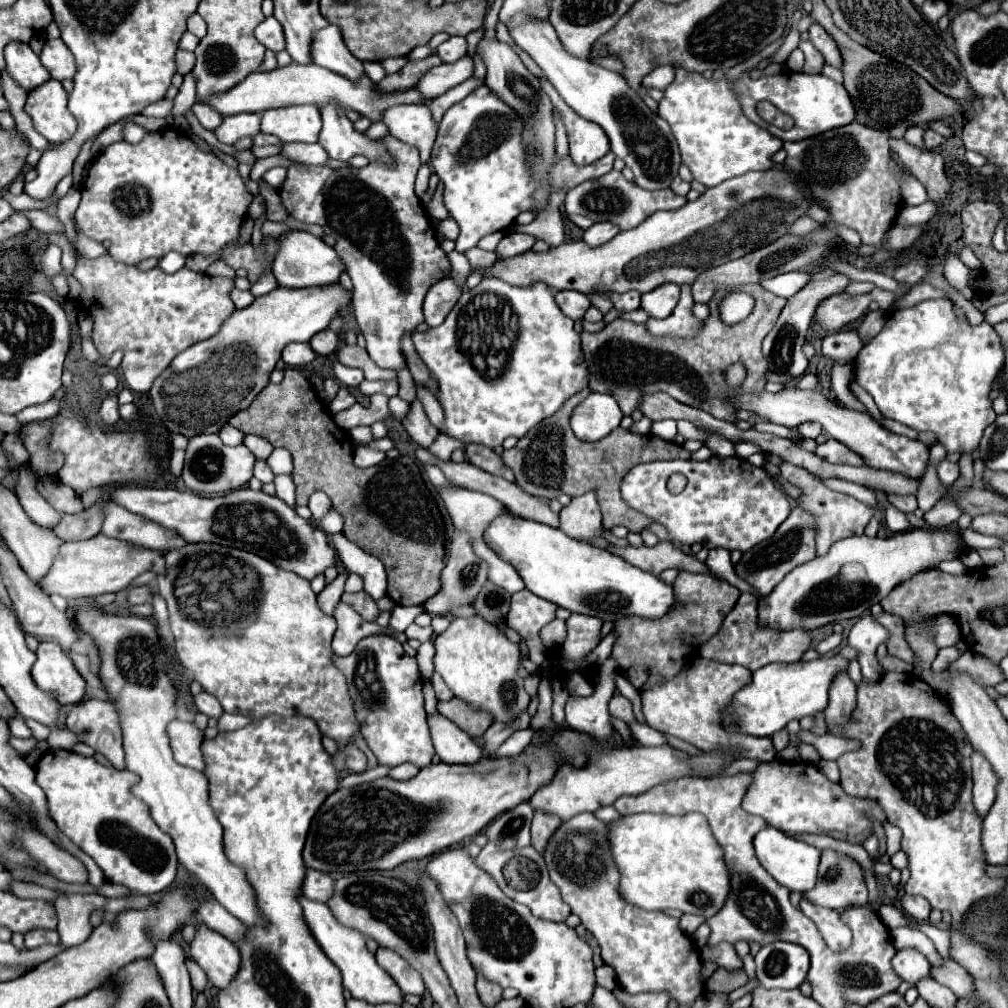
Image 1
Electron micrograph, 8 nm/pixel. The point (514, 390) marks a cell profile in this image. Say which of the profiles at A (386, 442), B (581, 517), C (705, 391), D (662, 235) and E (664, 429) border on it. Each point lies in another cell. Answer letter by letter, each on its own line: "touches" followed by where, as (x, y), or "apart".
A: apart
B: apart
C: touches (585, 359)
D: touches (520, 286)
E: apart

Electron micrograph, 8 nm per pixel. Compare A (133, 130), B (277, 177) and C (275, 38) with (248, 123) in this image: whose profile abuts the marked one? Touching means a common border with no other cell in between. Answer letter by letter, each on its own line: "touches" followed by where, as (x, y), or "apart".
A: apart
B: apart
C: apart

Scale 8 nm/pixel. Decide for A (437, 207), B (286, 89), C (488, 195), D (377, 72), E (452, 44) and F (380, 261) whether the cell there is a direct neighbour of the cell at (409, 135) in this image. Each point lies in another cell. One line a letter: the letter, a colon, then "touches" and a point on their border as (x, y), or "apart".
A: apart
B: touches (399, 103)
C: touches (433, 145)
D: apart
E: apart
F: touches (407, 143)

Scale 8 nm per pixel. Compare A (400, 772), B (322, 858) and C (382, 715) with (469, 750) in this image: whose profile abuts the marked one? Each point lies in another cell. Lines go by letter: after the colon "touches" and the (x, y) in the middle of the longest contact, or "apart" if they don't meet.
A: apart
B: touches (463, 764)
C: touches (430, 735)

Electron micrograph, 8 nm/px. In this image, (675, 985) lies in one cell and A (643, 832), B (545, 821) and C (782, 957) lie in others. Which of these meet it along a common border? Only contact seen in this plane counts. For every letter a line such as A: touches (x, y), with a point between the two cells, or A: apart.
A: touches (619, 878)
B: touches (551, 835)
C: apart

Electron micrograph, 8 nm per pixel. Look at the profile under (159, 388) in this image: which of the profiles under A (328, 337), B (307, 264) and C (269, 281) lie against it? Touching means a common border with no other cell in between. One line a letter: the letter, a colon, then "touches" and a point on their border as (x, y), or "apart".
A: touches (318, 331)
B: touches (307, 286)
C: touches (267, 293)

